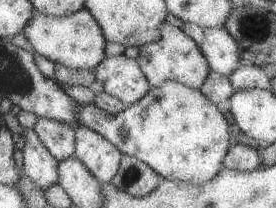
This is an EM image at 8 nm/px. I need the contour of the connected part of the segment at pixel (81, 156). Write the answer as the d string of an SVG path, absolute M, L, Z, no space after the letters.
M78 126L74 130L74 156L102 184L115 175L122 153L102 135Z

